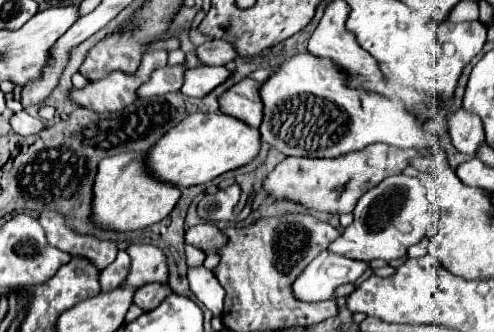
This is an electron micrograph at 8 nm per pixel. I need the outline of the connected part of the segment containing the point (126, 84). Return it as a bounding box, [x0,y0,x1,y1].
[71,50,167,112]

